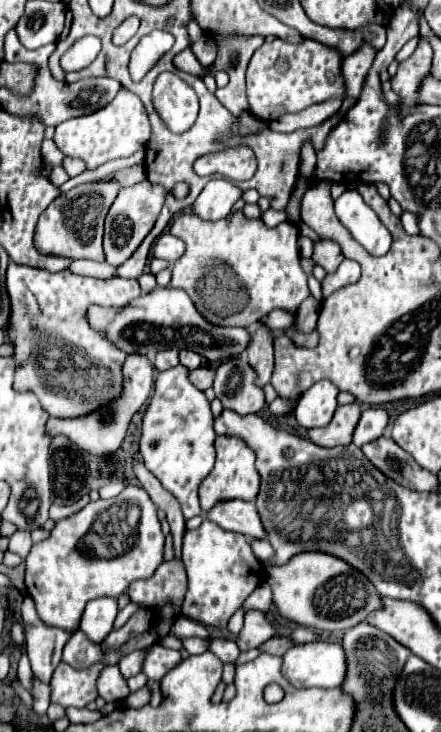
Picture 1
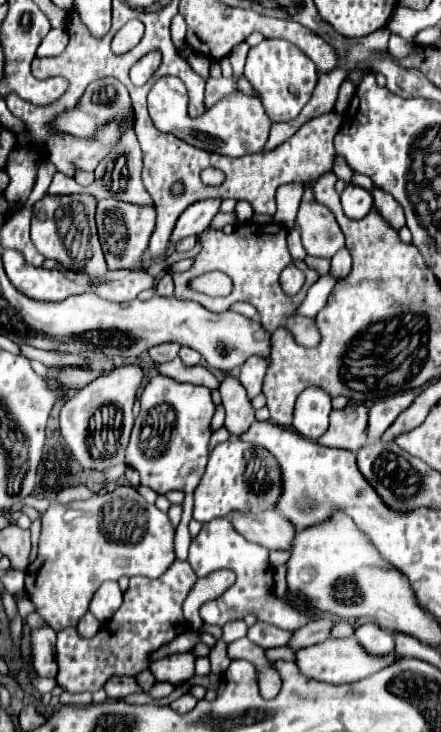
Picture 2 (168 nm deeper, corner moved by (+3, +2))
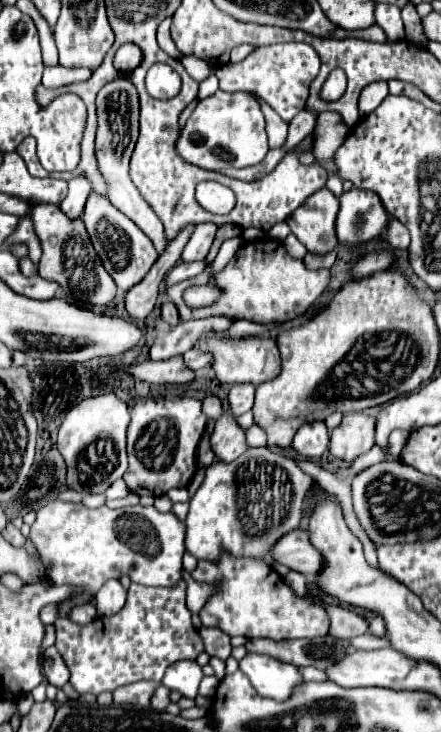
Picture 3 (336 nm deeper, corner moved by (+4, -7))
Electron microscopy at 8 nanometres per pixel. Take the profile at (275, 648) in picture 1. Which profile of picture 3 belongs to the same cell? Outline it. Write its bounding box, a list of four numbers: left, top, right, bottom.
[327,606,367,640]

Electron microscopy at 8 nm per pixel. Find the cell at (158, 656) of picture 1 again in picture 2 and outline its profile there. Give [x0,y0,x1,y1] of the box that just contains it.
[150,653,194,683]

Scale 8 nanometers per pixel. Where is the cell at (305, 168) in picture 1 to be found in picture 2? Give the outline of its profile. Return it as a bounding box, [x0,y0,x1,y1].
[296,186,344,259]

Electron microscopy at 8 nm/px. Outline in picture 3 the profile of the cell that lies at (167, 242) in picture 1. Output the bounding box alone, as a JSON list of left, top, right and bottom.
[181,224,217,262]

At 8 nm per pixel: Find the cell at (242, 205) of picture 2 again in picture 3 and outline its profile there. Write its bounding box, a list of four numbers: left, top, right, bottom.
[205,224,233,264]

